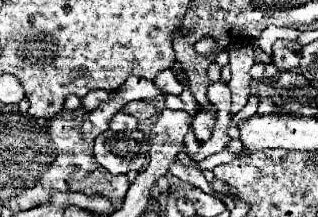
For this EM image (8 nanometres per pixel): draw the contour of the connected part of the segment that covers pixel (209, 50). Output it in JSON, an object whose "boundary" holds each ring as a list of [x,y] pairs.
{"boundary":[[[211,36],[199,38],[199,40],[195,42],[195,52],[197,52],[197,54],[201,54],[201,56],[215,54],[215,52],[217,52],[217,42],[215,42]]]}

